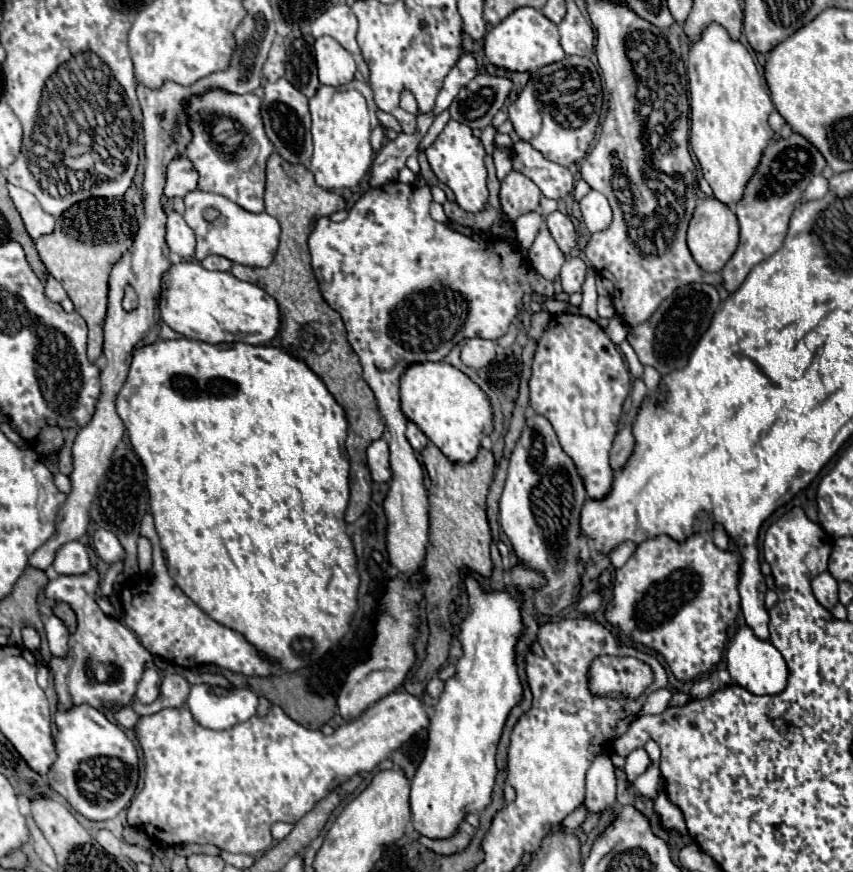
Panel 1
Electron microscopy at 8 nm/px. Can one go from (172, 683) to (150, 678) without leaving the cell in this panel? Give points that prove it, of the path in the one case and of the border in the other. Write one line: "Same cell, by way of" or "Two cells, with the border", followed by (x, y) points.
Two cells, with the border (134, 699), (137, 699), (139, 702), (142, 702), (143, 704), (151, 704), (151, 702), (157, 700), (160, 694), (162, 676)

